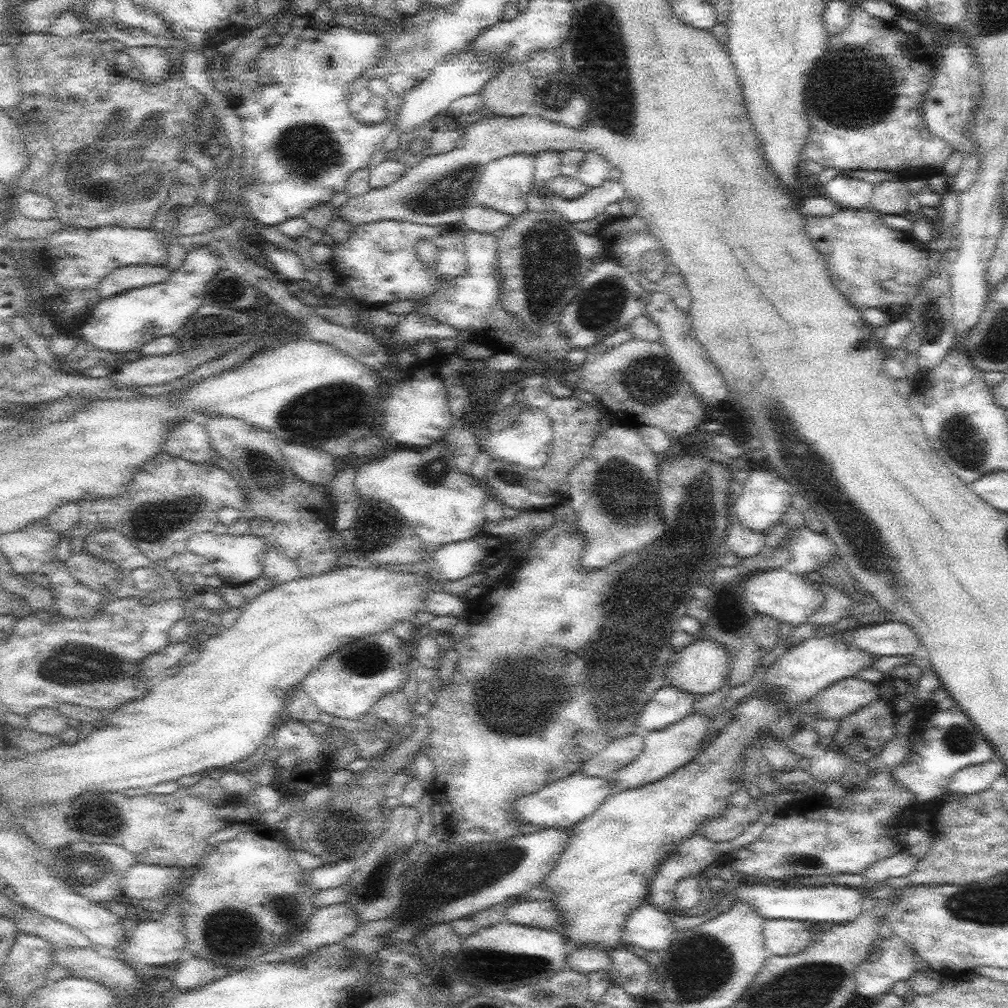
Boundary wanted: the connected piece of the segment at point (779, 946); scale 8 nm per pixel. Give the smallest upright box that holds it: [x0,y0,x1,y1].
[763,919,814,956]

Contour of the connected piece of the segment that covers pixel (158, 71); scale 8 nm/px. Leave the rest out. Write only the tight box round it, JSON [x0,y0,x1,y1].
[127,46,170,80]

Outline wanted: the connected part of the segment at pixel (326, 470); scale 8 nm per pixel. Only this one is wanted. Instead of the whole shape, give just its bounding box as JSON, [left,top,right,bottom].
[281,444,338,484]

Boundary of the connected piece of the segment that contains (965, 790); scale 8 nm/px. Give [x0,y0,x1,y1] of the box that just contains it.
[949,757,1006,795]

